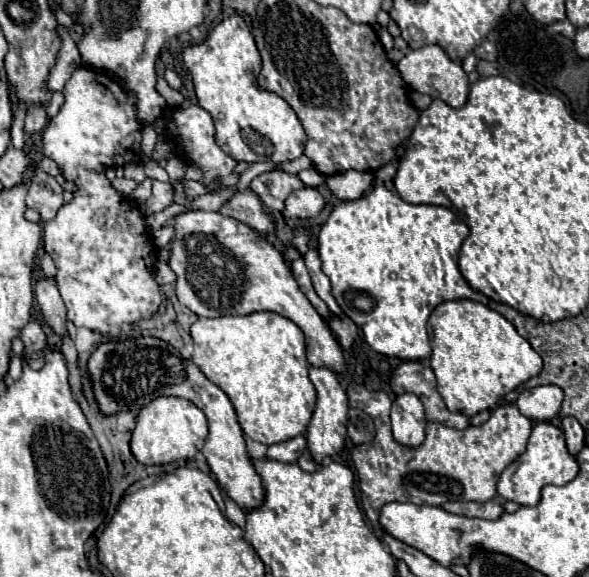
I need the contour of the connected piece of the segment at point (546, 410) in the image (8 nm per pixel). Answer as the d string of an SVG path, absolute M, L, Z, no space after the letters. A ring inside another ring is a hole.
M541 385L525 389L517 399L517 407L531 421L549 421L559 413L561 401L563 391L557 385Z

